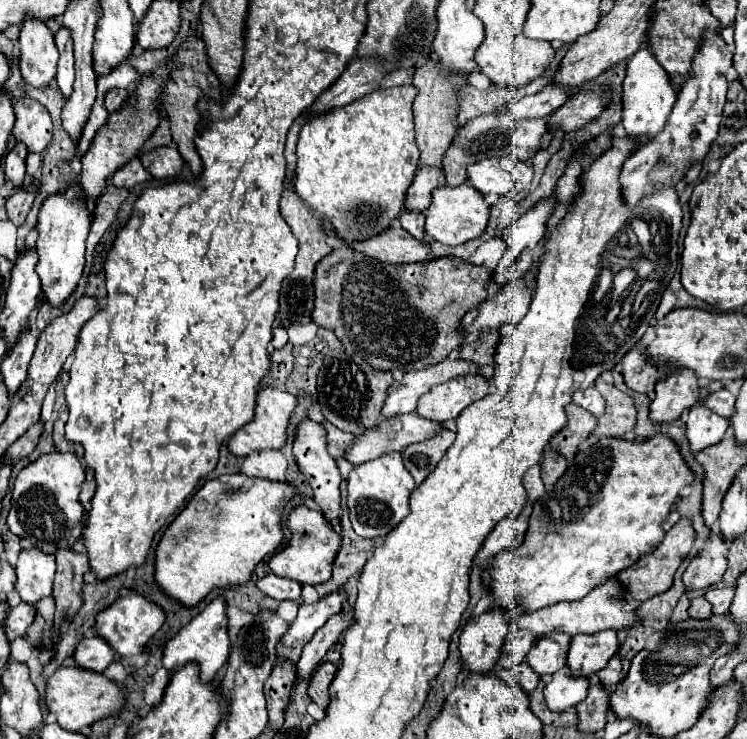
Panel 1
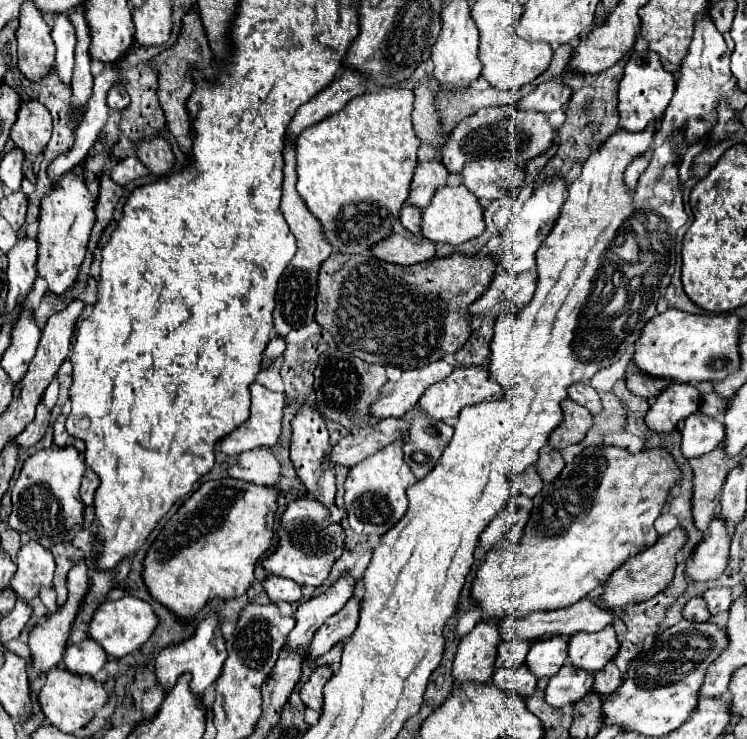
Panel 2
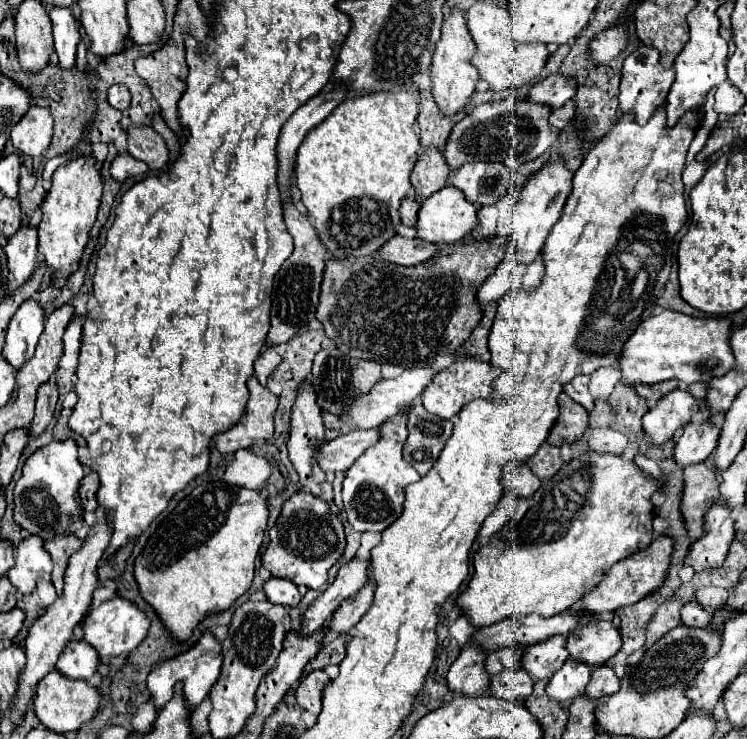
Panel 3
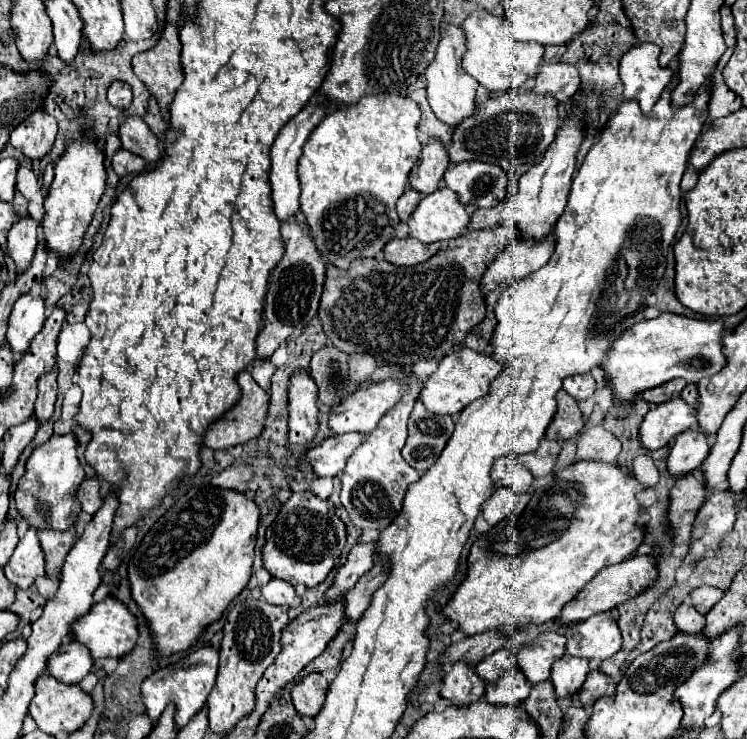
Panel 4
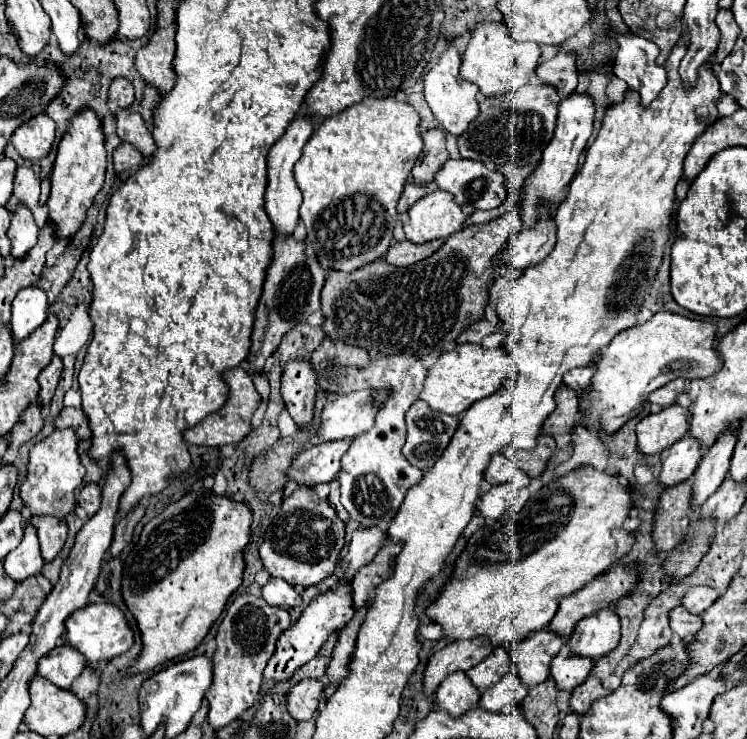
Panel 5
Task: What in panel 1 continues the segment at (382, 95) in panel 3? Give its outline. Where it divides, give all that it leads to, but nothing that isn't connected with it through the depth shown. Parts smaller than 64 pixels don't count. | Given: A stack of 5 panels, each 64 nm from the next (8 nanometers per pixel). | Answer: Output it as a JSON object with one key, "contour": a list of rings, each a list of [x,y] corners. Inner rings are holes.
{"contour":[[[396,86],[380,88],[366,94],[348,106],[332,108],[316,118],[312,118],[300,132],[298,138],[298,166],[296,166],[296,192],[310,204],[310,208],[322,218],[330,220],[340,238],[346,242],[364,240],[390,226],[390,222],[402,212],[404,196],[412,184],[418,170],[418,146],[414,130],[414,98],[418,94],[416,86]]]}

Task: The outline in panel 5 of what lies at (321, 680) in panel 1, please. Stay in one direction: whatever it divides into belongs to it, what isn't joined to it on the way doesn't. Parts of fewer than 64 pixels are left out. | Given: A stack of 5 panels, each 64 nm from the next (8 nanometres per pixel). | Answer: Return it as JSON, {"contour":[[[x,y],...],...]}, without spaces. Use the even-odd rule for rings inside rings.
{"contour":[[[304,678],[300,680],[290,692],[288,692],[288,710],[290,714],[302,722],[302,720],[312,720],[314,714],[318,712],[320,698],[324,692],[324,684],[314,678]]]}

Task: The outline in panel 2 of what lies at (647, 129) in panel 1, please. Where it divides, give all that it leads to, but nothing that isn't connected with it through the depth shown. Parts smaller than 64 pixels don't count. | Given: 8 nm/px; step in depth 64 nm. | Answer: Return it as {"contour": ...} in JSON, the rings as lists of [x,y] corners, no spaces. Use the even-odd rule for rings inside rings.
{"contour":[[[634,50],[624,68],[624,78],[620,80],[620,94],[618,94],[620,126],[628,132],[642,132],[652,122],[660,122],[672,96],[674,96],[674,76],[662,68],[656,52]]]}

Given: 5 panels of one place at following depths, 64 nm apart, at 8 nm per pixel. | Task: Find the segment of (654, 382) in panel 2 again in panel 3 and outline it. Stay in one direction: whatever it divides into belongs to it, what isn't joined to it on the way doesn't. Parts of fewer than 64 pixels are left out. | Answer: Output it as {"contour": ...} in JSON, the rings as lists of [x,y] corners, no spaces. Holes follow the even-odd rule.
{"contour":[[[660,382],[660,384],[634,384],[634,390],[638,396],[646,400],[660,400],[670,390],[678,388],[678,382]]]}

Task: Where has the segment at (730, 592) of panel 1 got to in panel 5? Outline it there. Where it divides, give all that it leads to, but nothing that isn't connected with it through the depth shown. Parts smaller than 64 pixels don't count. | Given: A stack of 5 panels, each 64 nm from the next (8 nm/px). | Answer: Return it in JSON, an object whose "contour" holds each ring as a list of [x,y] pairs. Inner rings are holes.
{"contour":[[[694,586],[694,588],[690,588],[690,590],[686,592],[682,604],[684,604],[684,608],[688,608],[692,614],[702,614],[706,608],[710,608],[710,606],[716,602],[718,596],[720,596],[720,594],[718,594],[714,588],[710,588],[710,586]]]}

